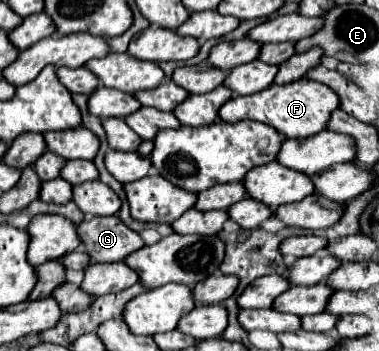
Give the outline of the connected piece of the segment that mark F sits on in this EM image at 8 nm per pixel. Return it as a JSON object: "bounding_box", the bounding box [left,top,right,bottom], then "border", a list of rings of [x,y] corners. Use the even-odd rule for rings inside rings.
{"bounding_box":[219,79,339,139],"border":[[[299,79],[287,85],[271,85],[265,91],[247,95],[247,97],[231,97],[221,109],[219,117],[223,121],[241,121],[241,119],[255,119],[261,121],[273,129],[277,129],[285,137],[301,139],[311,137],[325,129],[331,113],[339,107],[339,97],[333,89],[329,89],[323,83],[311,81],[311,79]]]}

